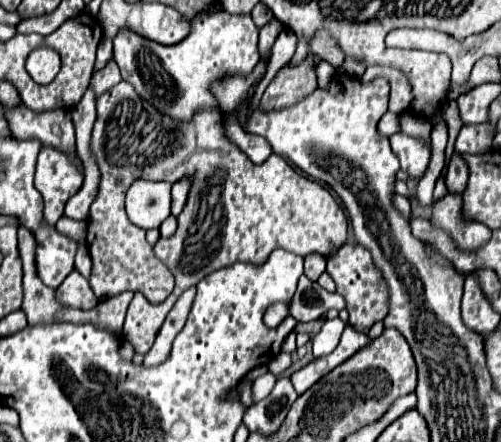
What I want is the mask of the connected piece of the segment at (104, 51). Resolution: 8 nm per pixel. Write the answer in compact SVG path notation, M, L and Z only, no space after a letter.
M104 37L98 45L98 53L96 53L96 65L94 65L94 71L100 71L112 57L112 39Z

